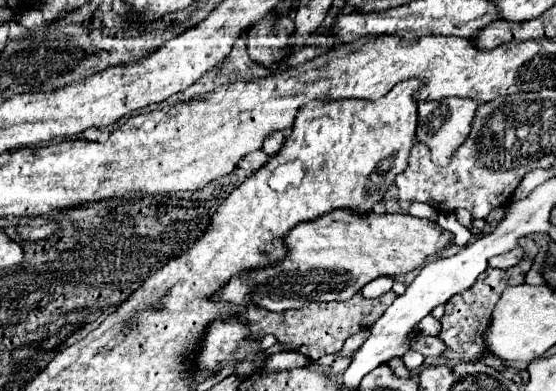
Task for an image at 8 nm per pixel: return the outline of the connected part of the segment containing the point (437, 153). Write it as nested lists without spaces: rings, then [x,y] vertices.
[[[448,97],[446,101],[428,101],[418,105],[418,127],[416,127],[416,141],[424,143],[430,149],[430,157],[434,165],[446,167],[450,165],[450,159],[454,151],[466,141],[470,129],[472,129],[472,119],[476,111],[476,101],[470,99],[460,99],[460,97]]]

